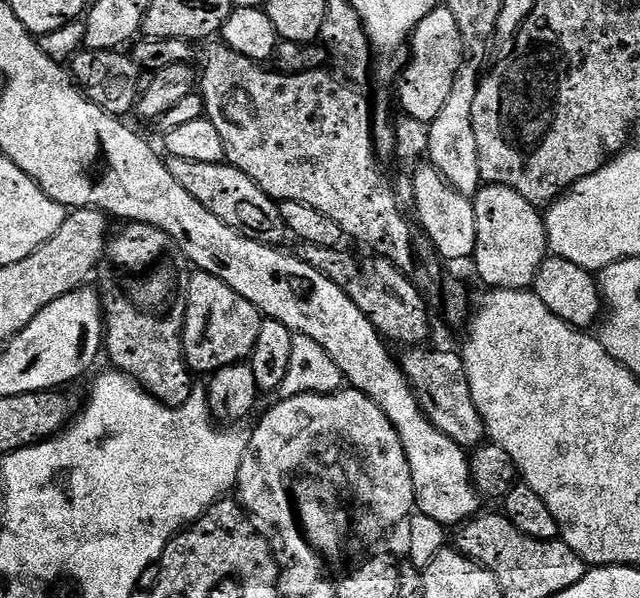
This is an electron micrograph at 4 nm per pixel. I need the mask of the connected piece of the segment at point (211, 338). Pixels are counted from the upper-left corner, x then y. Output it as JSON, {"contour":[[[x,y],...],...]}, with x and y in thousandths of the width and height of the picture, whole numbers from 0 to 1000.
{"contour":[[[305,452],[295,468],[286,538],[286,590],[294,612],[325,612],[325,620],[334,622],[384,607],[402,575],[402,555],[408,555],[413,530],[377,488],[364,488],[352,468],[339,468],[339,462],[319,452]]]}

